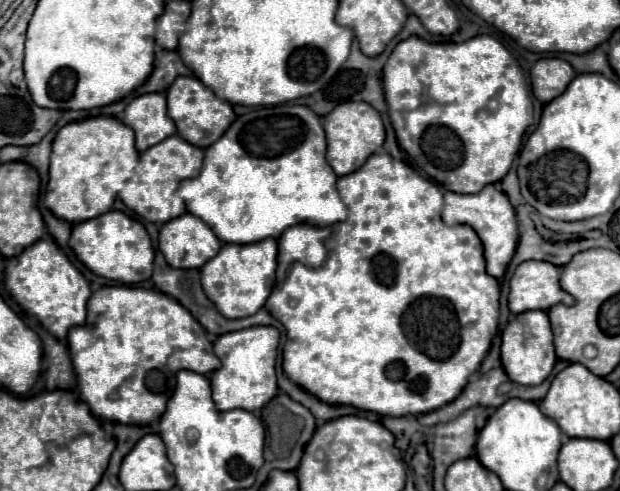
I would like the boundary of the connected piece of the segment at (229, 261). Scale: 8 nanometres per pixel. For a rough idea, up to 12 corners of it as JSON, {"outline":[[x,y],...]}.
{"outline":[[278,239],[224,244],[202,288],[226,318],[256,314]]}

